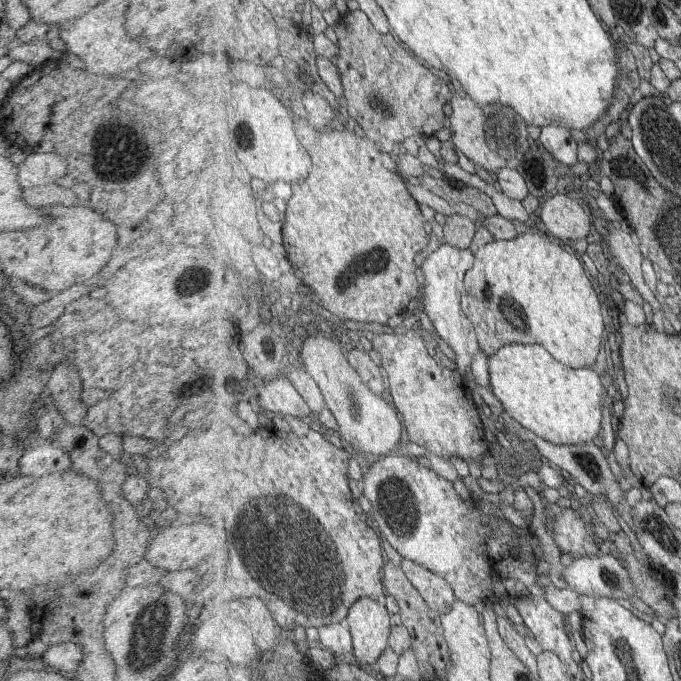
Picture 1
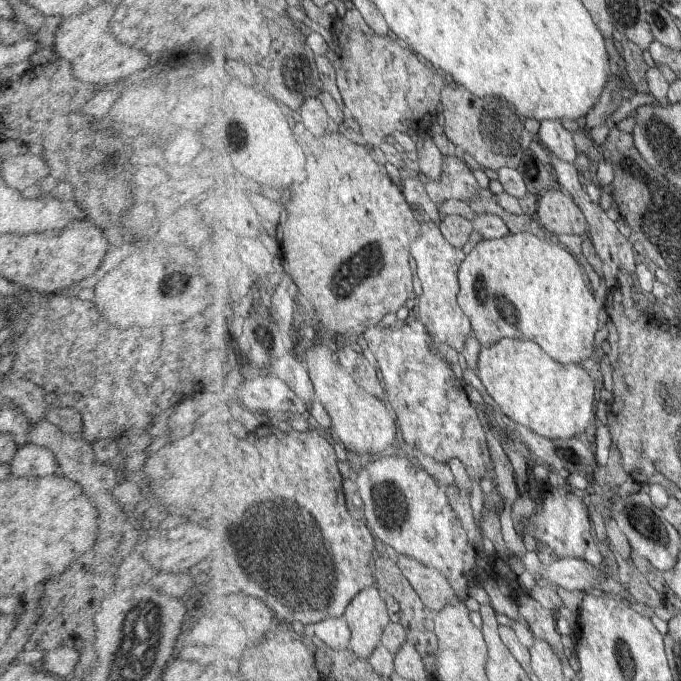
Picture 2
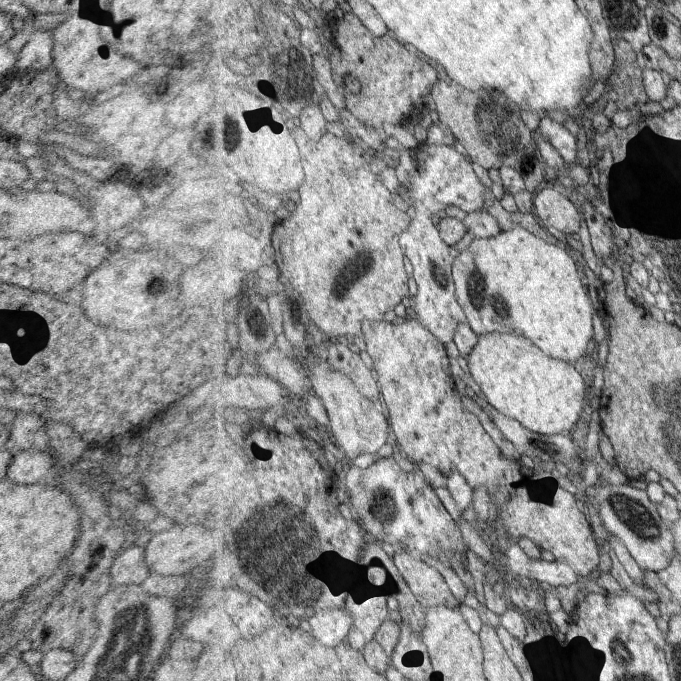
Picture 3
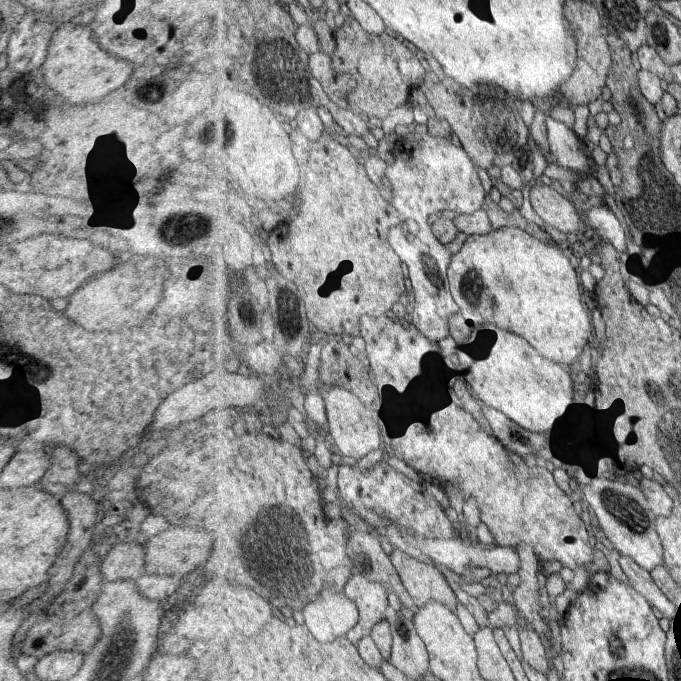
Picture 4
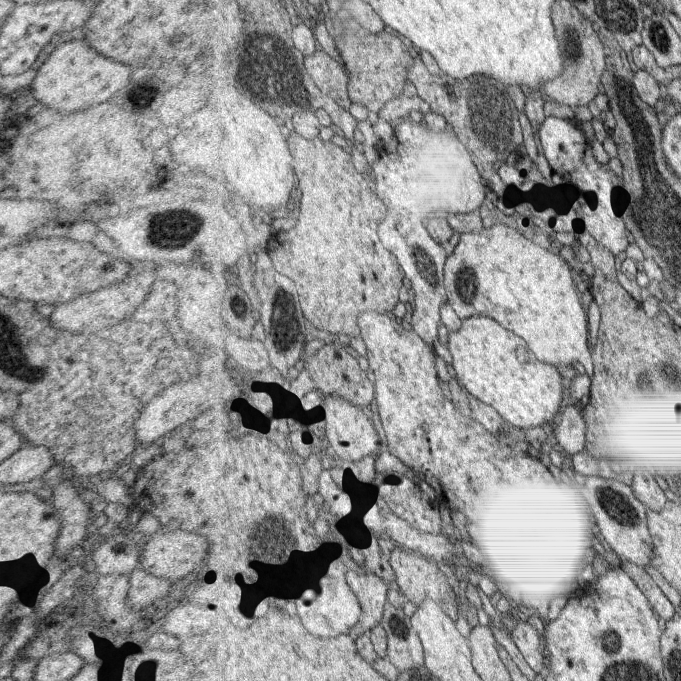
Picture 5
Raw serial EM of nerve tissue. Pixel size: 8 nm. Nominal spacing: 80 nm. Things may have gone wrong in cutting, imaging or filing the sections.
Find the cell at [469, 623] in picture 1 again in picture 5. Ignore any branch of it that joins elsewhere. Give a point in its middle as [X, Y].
[449, 656]

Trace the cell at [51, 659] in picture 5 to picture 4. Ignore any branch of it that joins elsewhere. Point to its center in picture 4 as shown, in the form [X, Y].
[54, 666]

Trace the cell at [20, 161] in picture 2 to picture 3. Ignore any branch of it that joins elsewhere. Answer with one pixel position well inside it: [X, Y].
[7, 174]

